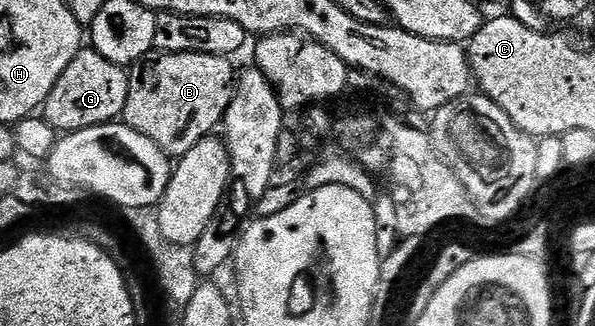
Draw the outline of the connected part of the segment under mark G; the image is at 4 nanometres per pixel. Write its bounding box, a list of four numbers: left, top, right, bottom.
[40,46,130,134]

